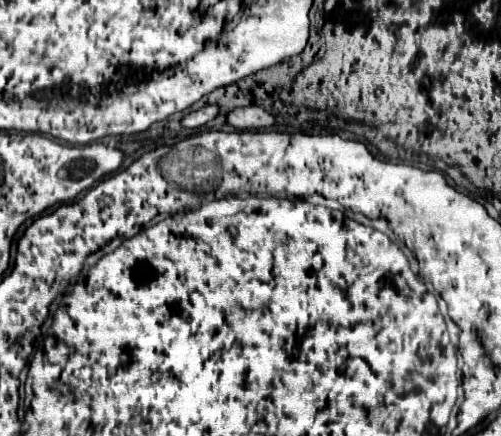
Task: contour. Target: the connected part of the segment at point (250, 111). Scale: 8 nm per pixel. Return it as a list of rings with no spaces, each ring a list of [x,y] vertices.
[[[242,107],[226,115],[226,121],[236,129],[268,129],[274,125],[274,117],[262,107]]]

